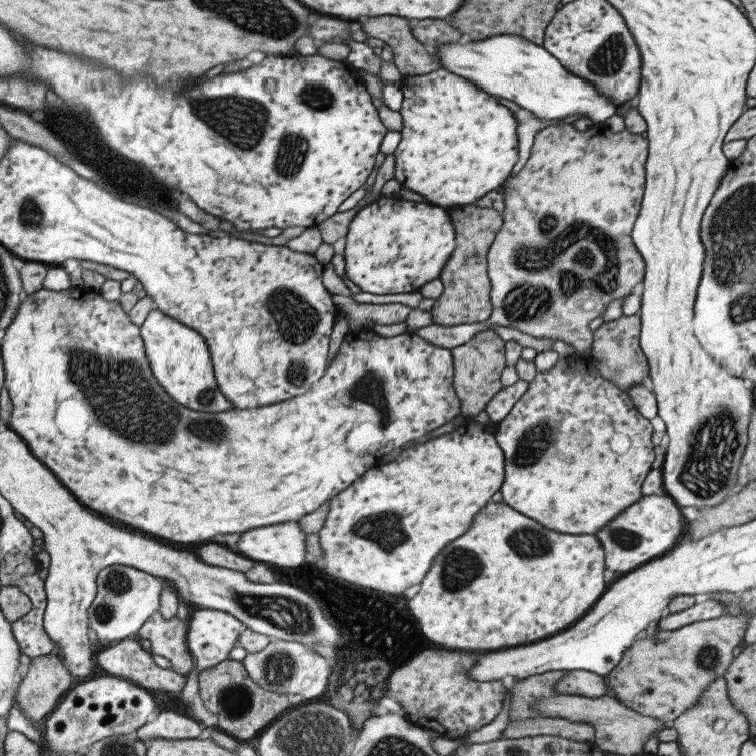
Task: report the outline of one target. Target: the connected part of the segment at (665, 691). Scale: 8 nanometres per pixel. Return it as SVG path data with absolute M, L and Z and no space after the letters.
M725 614L716 619L702 620L696 623L687 624L678 630L663 633L662 637L660 637L660 635L653 635L650 638L636 639L632 643L632 646L625 652L622 660L616 665L616 668L610 672L609 676L604 676L605 683L607 684L607 694L615 699L618 699L624 706L631 708L638 714L651 716L652 718L657 718L658 720L665 720L665 722L669 722L669 720L676 720L687 708L694 706L698 702L702 691L707 689L707 686L715 678L724 676L724 673L727 671L730 663L734 660L734 655L732 655L734 648L736 648L736 646L742 642L742 639L745 638L745 632L747 626L749 626L748 619L750 619L748 614L740 614L740 616L730 616L730 614Z

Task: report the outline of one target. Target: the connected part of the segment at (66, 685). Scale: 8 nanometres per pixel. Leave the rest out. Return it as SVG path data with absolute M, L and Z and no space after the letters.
M54 652L31 659L15 702L32 722L41 724L73 686L73 676Z

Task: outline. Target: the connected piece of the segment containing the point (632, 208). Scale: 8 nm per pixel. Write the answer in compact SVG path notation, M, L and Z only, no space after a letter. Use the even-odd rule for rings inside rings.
M604 122L593 123L588 131L579 132L574 127L573 123L569 125L563 124L558 129L551 129L549 126L541 128L540 132L534 139L534 146L532 146L532 154L530 154L530 160L524 164L524 168L514 176L510 178L506 184L504 184L504 200L505 209L503 213L503 223L501 230L498 231L493 245L489 248L487 254L488 261L488 276L491 280L491 305L493 306L493 312L490 318L478 325L456 325L456 326L442 326L441 324L431 323L416 330L416 335L420 338L430 342L430 344L452 349L466 344L470 341L478 331L482 331L492 323L500 326L508 326L508 328L517 328L520 332L528 334L537 339L550 339L554 341L564 341L568 345L573 345L577 353L590 352L593 344L593 332L588 328L588 324L594 318L598 318L600 314L606 315L606 307L609 302L628 296L632 289L643 282L645 262L642 255L638 252L638 249L633 243L631 232L638 218L643 194L645 191L645 164L647 156L649 155L649 144L647 138L642 138L640 134L632 134L627 129L623 132L611 132ZM556 216L564 216L564 220L568 220L568 224L564 224L564 228L560 228L558 224L554 228L550 228L548 232L544 232L544 218L556 218Z

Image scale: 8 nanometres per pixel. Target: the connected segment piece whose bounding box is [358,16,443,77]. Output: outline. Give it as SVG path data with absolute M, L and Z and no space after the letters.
M378 16L366 18L364 24L358 25L369 37L379 38L393 48L395 65L404 77L430 73L443 67L435 54L428 52L411 33L409 19Z

